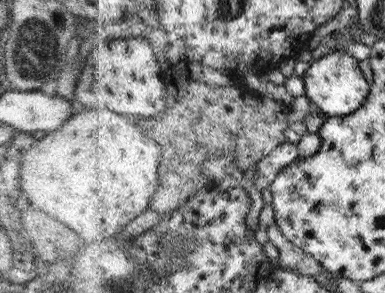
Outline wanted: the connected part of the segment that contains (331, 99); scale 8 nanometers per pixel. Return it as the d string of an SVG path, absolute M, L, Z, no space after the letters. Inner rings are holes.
M344 50L318 58L303 76L307 85L307 96L313 101L316 111L327 117L346 117L361 109L369 97L369 84L362 75L358 60Z

